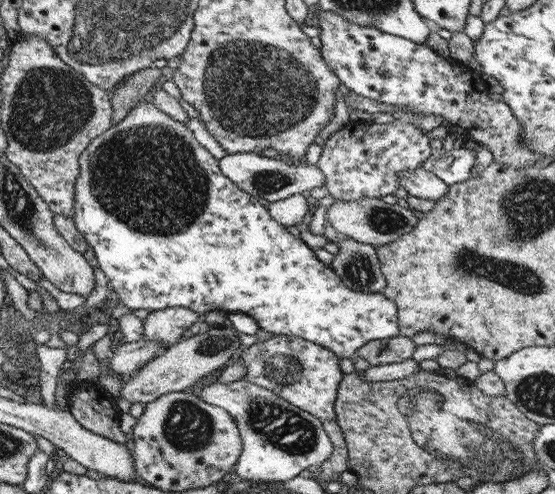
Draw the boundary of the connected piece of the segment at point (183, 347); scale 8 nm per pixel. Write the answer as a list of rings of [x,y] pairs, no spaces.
[[[211,326],[205,333],[187,338],[161,352],[153,360],[124,380],[119,398],[130,404],[149,403],[170,392],[190,390],[197,380],[220,367],[231,363],[245,346],[240,342],[239,332],[232,326]]]

